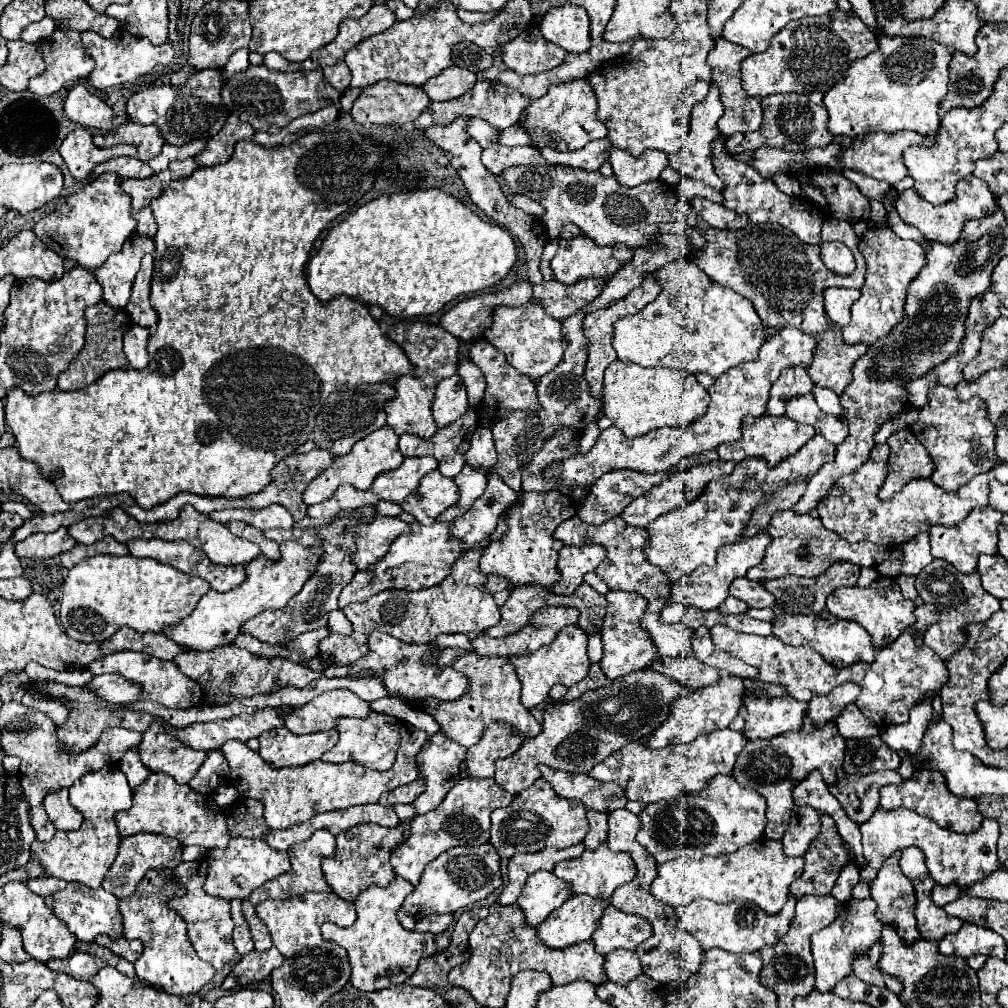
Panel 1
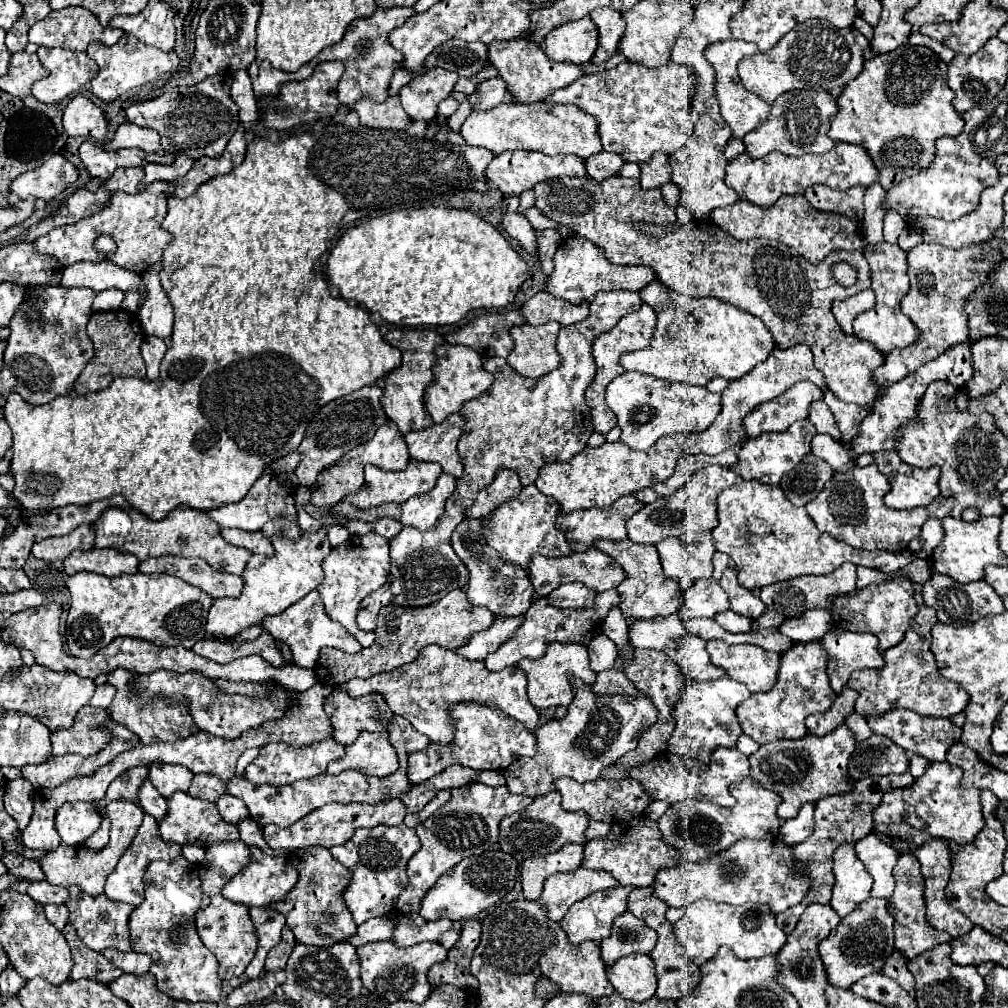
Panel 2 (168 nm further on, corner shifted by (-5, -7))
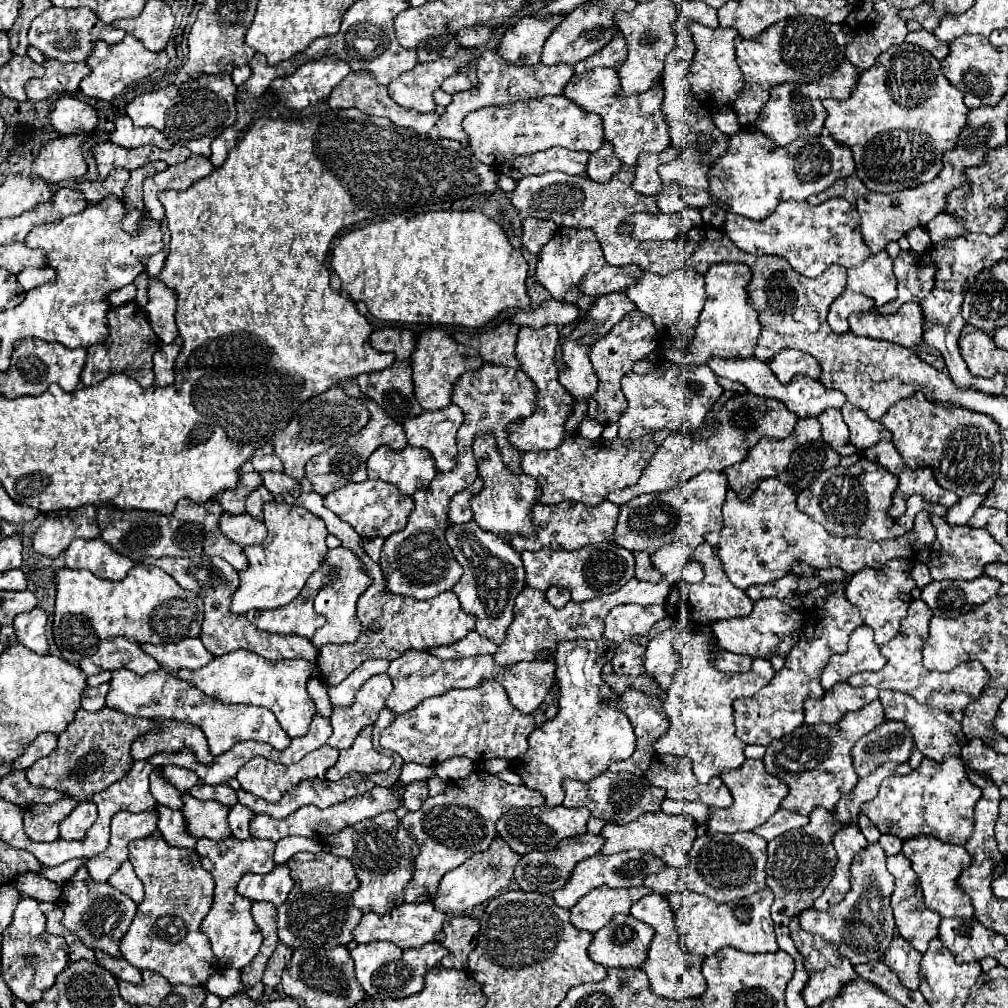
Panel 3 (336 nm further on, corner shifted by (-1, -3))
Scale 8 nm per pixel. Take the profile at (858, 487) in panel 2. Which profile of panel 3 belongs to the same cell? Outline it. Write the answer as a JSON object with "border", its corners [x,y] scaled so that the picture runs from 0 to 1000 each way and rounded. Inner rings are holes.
{"border":[[[853,455],[845,463],[827,463],[823,467],[817,467],[800,487],[792,489],[792,505],[800,509],[804,515],[812,517],[823,531],[829,533],[855,533],[861,537],[877,537],[877,535],[889,535],[897,531],[899,527],[905,527],[907,513],[913,507],[923,507],[927,511],[938,513],[940,503],[933,499],[921,499],[913,491],[905,491],[899,500],[899,509],[891,515],[885,515],[881,511],[881,505],[885,501],[885,489],[891,481],[891,475],[881,469],[879,465],[869,463],[861,455]]]}

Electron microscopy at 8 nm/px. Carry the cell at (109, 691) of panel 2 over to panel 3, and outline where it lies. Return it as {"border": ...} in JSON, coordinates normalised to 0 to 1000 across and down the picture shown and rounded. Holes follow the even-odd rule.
{"border":[[[101,678],[97,682],[85,682],[81,688],[81,703],[85,705],[97,705],[103,701],[105,688],[107,688],[107,678]]]}

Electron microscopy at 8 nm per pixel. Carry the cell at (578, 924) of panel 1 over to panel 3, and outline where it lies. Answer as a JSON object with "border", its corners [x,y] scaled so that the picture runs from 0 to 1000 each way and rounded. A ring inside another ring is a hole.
{"border":[[[601,878],[591,880],[583,888],[573,892],[573,896],[565,902],[565,914],[571,922],[579,922],[589,928],[607,912],[607,908],[623,906],[625,898],[639,888],[643,888],[641,880],[625,882],[605,882]]]}

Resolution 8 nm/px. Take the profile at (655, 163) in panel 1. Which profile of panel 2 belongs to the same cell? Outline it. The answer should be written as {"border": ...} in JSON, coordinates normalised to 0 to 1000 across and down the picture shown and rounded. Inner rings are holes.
{"border":[[[649,152],[649,156],[641,162],[637,162],[635,168],[637,168],[635,182],[641,188],[651,188],[651,186],[657,186],[665,180],[663,154],[659,154],[659,152]]]}

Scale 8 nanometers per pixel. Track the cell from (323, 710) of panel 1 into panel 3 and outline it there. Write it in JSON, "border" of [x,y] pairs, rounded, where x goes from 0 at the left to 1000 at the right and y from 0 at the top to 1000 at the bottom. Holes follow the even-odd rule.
{"border":[[[385,670],[367,672],[353,688],[353,693],[347,701],[329,699],[327,717],[331,727],[323,735],[327,741],[345,743],[359,721],[369,719],[375,713],[377,703],[383,697],[383,691],[389,686],[389,678]]]}

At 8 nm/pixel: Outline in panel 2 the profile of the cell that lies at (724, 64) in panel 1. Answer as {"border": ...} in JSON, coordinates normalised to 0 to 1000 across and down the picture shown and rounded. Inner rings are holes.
{"border":[[[720,39],[720,41],[712,41],[712,43],[706,43],[704,47],[700,47],[698,51],[698,57],[702,59],[702,63],[708,66],[710,70],[710,82],[708,82],[708,96],[712,98],[712,104],[714,104],[714,114],[718,116],[718,120],[724,124],[728,136],[738,136],[742,130],[746,130],[756,118],[760,118],[760,114],[764,112],[764,104],[754,98],[752,94],[744,92],[734,76],[732,76],[732,61],[736,57],[744,57],[752,51],[752,47],[744,41],[732,41],[732,39]]]}

